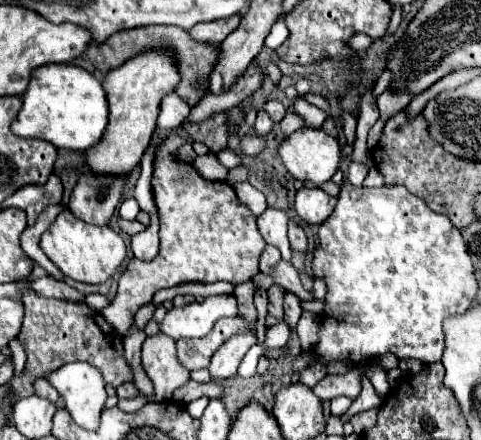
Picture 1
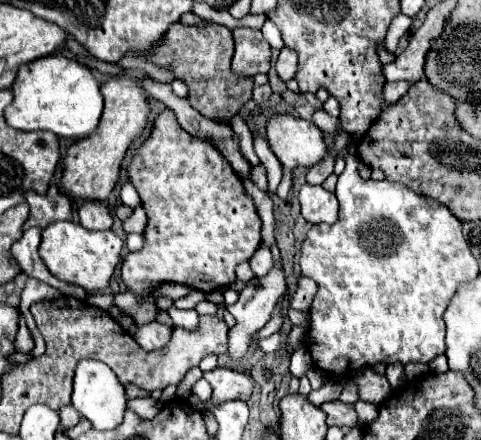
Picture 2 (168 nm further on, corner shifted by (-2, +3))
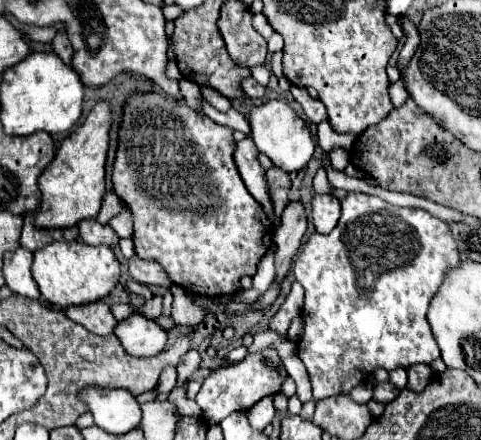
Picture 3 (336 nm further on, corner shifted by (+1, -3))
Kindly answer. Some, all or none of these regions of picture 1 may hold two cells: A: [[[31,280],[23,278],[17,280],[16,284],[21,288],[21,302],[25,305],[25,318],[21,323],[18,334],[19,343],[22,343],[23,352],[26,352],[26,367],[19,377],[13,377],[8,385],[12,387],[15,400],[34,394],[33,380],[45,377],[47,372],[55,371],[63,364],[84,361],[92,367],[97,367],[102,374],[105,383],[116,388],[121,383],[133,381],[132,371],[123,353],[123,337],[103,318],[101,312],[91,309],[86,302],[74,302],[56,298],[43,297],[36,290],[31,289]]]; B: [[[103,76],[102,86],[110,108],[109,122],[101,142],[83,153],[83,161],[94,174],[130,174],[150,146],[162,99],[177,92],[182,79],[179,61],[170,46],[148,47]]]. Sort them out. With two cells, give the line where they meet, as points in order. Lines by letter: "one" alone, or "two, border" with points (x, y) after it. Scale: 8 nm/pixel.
A: one
B: one

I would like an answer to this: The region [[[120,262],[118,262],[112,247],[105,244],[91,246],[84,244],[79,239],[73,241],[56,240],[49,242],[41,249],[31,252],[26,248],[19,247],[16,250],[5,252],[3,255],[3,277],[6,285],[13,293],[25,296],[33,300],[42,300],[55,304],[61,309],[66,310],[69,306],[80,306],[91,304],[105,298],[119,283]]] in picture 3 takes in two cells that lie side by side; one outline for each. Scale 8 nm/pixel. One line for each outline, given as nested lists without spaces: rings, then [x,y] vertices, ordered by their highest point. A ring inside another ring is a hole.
[[[79,239],[73,241],[56,240],[49,242],[33,254],[31,272],[35,283],[39,287],[42,301],[55,304],[61,309],[66,310],[69,306],[80,306],[82,304],[91,304],[105,298],[119,283],[120,262],[118,262],[112,247],[105,244],[91,246],[84,244]]]
[[[22,247],[5,252],[2,272],[6,285],[13,293],[29,299],[41,300],[39,287],[31,272],[33,254],[34,252]]]

